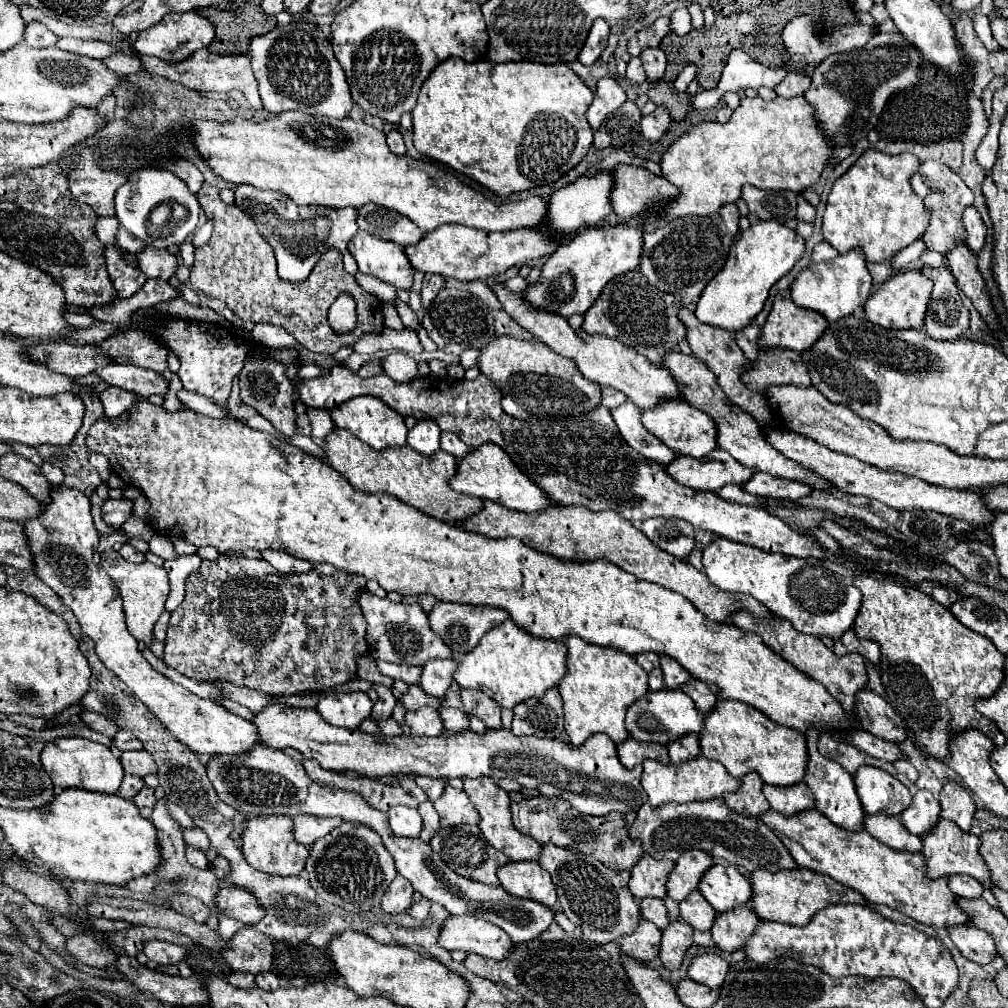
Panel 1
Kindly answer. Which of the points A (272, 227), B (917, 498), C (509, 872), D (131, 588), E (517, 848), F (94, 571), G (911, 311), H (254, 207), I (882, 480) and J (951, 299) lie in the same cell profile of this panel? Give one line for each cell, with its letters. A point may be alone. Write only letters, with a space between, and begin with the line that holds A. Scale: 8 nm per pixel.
A H
B I
C
D
E
F
G
J

